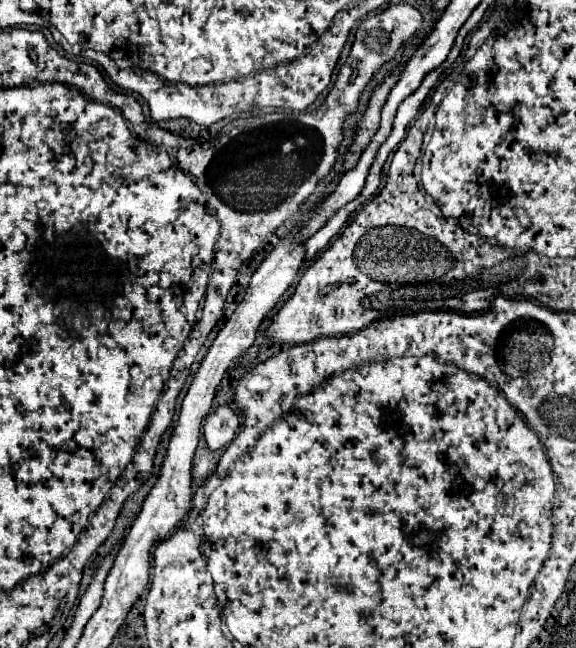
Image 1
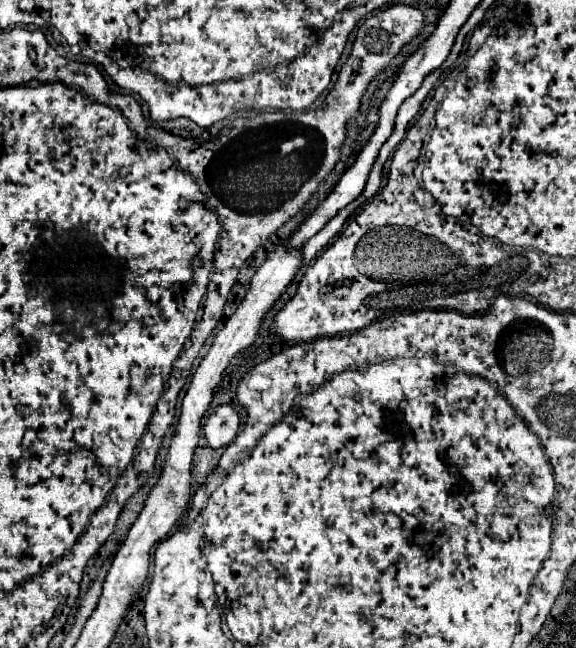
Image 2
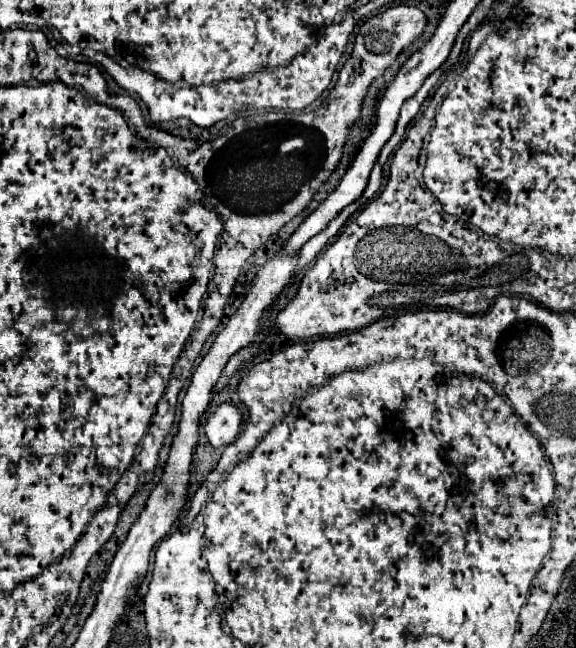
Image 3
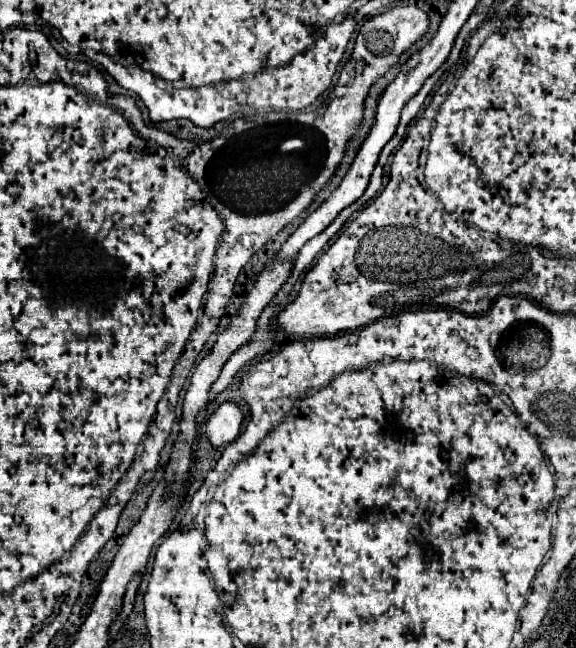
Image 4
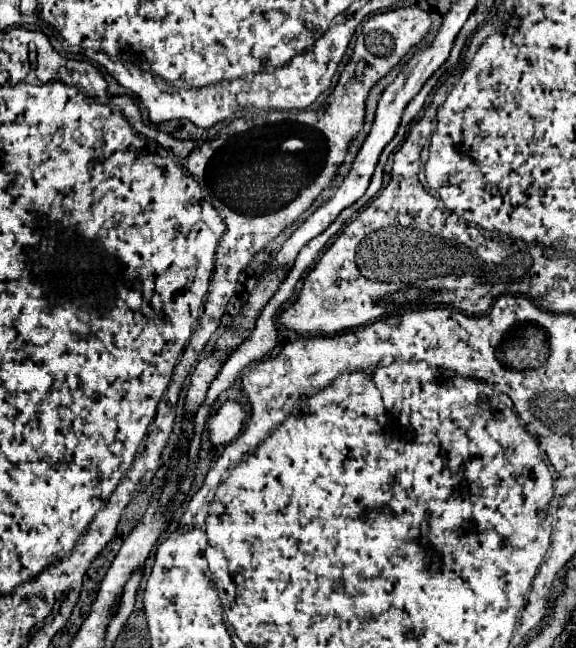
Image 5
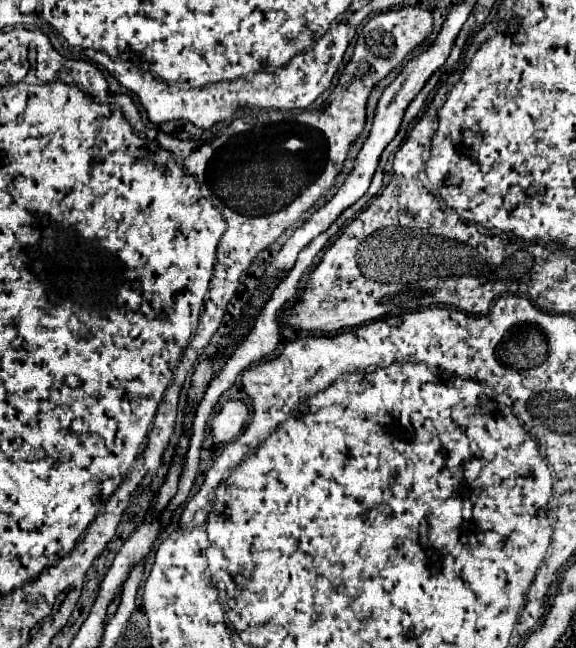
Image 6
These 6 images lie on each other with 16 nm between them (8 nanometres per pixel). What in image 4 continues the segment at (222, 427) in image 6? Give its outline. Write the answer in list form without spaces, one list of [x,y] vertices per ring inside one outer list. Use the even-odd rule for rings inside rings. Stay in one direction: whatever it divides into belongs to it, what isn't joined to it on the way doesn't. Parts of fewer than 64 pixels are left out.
[[[224,402],[214,414],[210,414],[204,430],[206,430],[212,446],[218,448],[218,446],[230,444],[240,434],[244,418],[246,418],[246,414],[240,408],[240,404],[236,404],[236,402]]]

